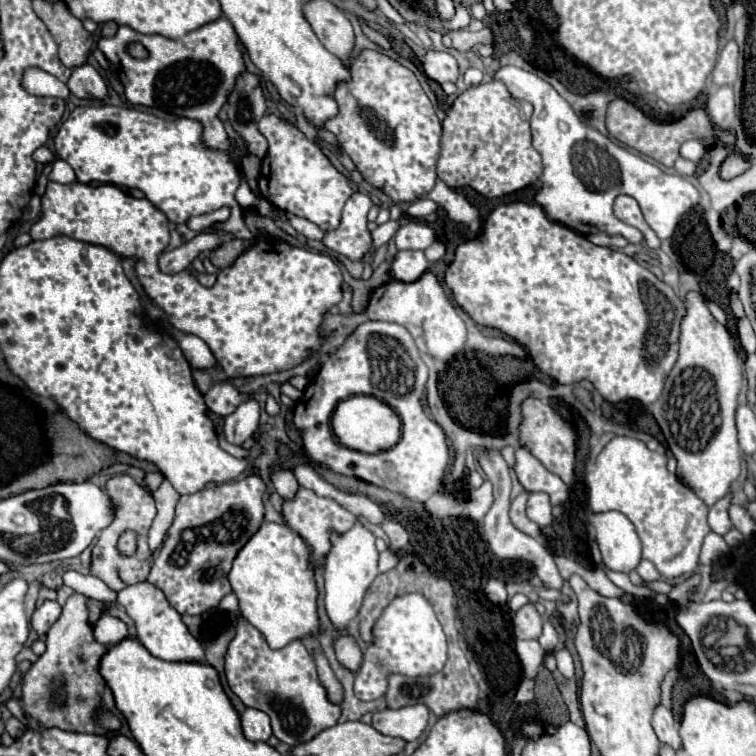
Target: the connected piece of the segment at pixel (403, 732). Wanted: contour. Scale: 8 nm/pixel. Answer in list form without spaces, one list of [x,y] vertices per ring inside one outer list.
[[[423,704],[405,706],[399,710],[379,710],[373,714],[373,728],[385,736],[395,736],[405,742],[417,740],[427,728],[429,710]]]

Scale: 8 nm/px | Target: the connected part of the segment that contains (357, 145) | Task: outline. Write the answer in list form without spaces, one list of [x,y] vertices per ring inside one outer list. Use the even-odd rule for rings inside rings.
[[[363,50],[357,58],[353,58],[349,70],[351,70],[351,82],[339,84],[335,92],[339,114],[325,124],[327,130],[331,130],[339,138],[345,154],[353,160],[361,176],[369,184],[381,188],[391,200],[411,202],[429,194],[437,178],[435,166],[441,152],[439,148],[441,122],[433,110],[433,104],[425,96],[419,80],[411,70],[375,50]]]

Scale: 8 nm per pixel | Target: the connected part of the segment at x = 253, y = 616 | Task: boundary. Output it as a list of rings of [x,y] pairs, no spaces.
[[[263,522],[255,536],[237,552],[229,582],[239,598],[239,610],[265,638],[271,648],[283,648],[307,634],[319,634],[315,574],[309,564],[307,544],[285,524]]]

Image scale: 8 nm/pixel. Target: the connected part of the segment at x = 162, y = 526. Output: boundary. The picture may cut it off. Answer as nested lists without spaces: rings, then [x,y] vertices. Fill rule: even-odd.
[[[163,480],[163,484],[153,492],[155,502],[157,502],[157,516],[153,520],[153,526],[149,530],[149,548],[155,554],[157,548],[161,546],[167,528],[175,516],[175,506],[179,502],[179,492],[171,486],[169,480]]]

